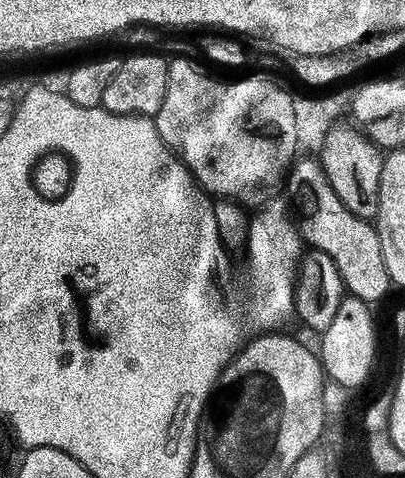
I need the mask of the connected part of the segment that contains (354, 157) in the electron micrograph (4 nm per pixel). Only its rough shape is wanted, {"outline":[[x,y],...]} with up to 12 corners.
{"outline":[[335,124],[322,169],[352,215],[373,219],[383,150]]}

